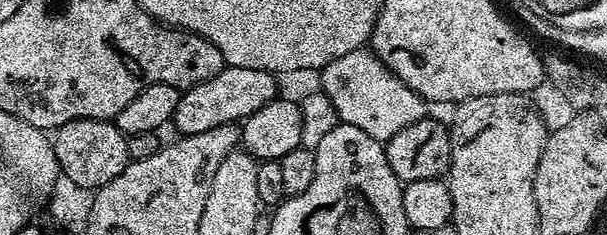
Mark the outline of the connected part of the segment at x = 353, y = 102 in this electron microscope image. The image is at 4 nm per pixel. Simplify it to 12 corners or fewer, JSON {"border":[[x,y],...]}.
{"border":[[369,47],[328,62],[337,119],[388,141],[427,101]]}

